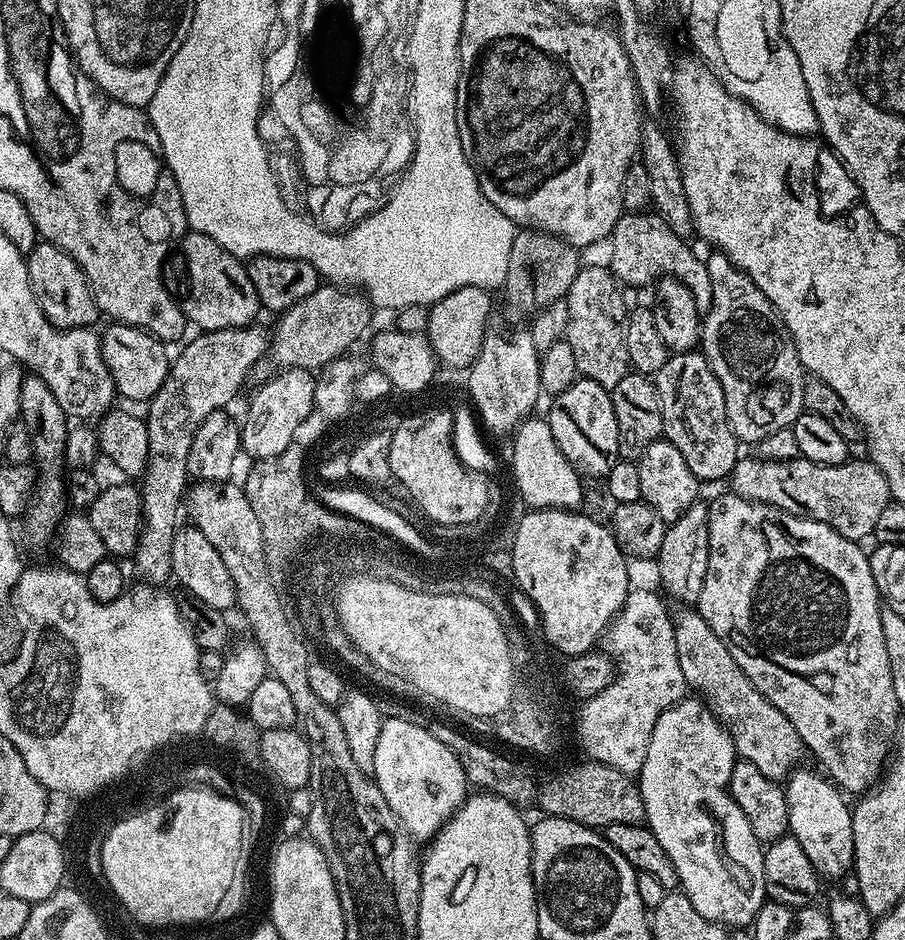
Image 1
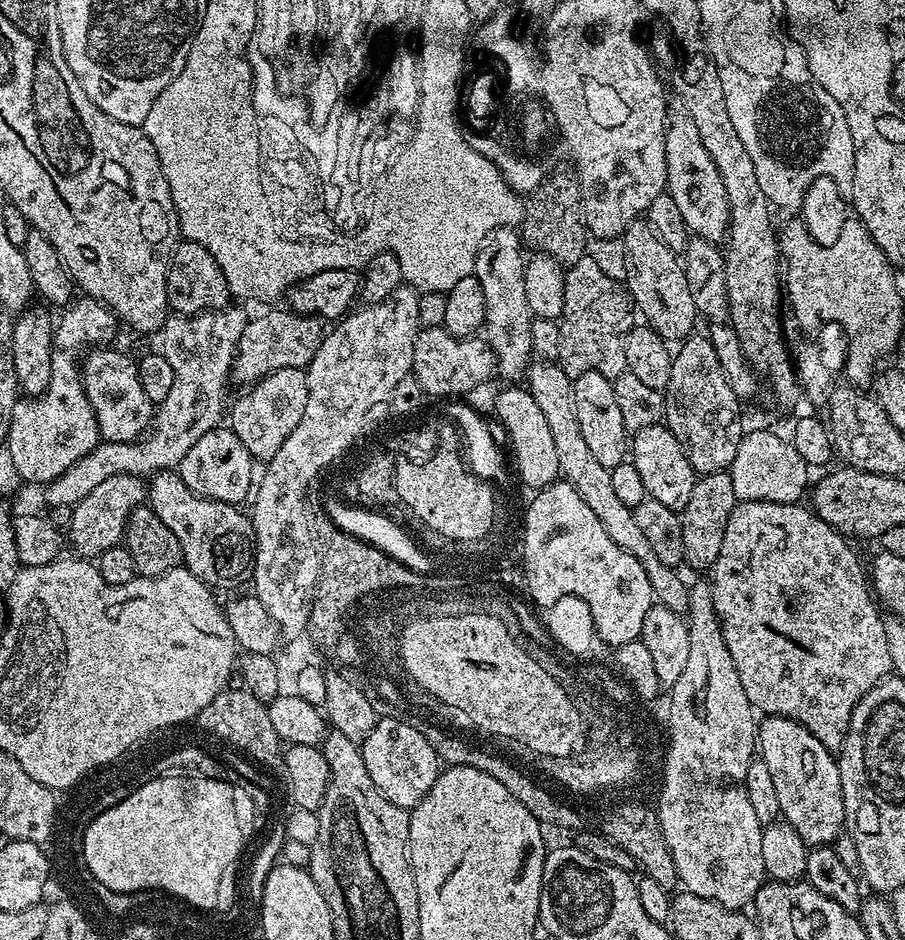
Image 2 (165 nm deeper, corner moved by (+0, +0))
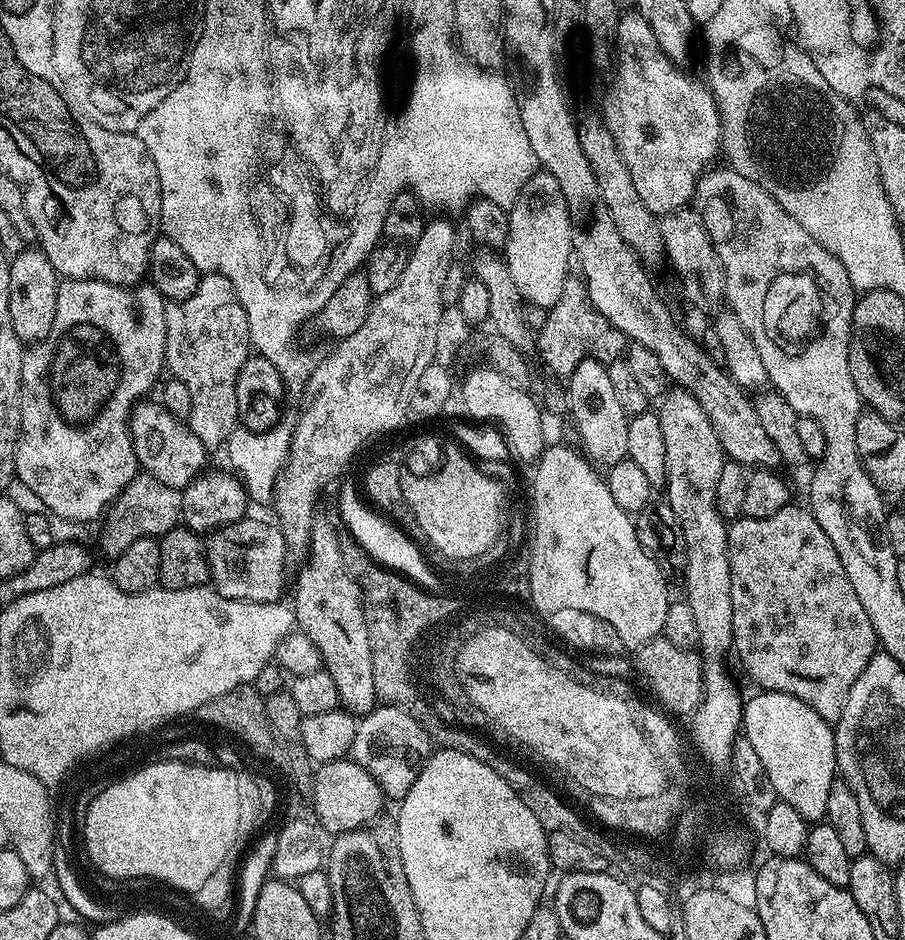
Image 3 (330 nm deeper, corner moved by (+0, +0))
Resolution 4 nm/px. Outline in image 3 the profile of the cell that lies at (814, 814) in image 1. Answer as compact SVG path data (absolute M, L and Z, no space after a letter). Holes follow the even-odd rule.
M767 690L757 691L757 696L752 696L743 701L744 719L742 721L743 739L748 739L752 756L762 758L762 766L766 766L766 774L770 783L774 785L777 797L783 803L794 806L798 814L809 822L820 822L827 814L827 798L834 781L838 776L836 766L836 733L833 725L826 723L820 715L806 702L794 698L790 694L770 692Z

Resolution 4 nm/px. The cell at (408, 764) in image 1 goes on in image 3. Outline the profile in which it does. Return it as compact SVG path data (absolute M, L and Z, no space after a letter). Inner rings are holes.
M377 706L367 716L359 717L350 756L372 775L374 782L378 782L378 786L384 791L384 795L389 801L399 802L404 799L406 794L410 794L410 786L414 786L414 782L418 778L422 766L428 761L433 748L434 745L428 731L417 720L410 718L410 714L397 708Z

